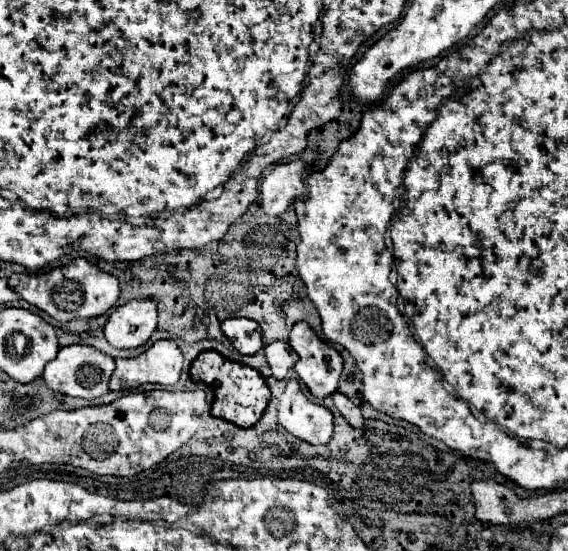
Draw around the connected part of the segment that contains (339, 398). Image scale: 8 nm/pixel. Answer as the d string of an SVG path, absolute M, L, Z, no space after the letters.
M335 392L335 394L333 394L333 402L335 402L335 406L339 408L339 412L343 414L343 418L345 418L351 426L355 426L355 428L361 428L361 426L363 426L365 418L363 418L363 414L361 414L361 408L355 406L343 392Z

